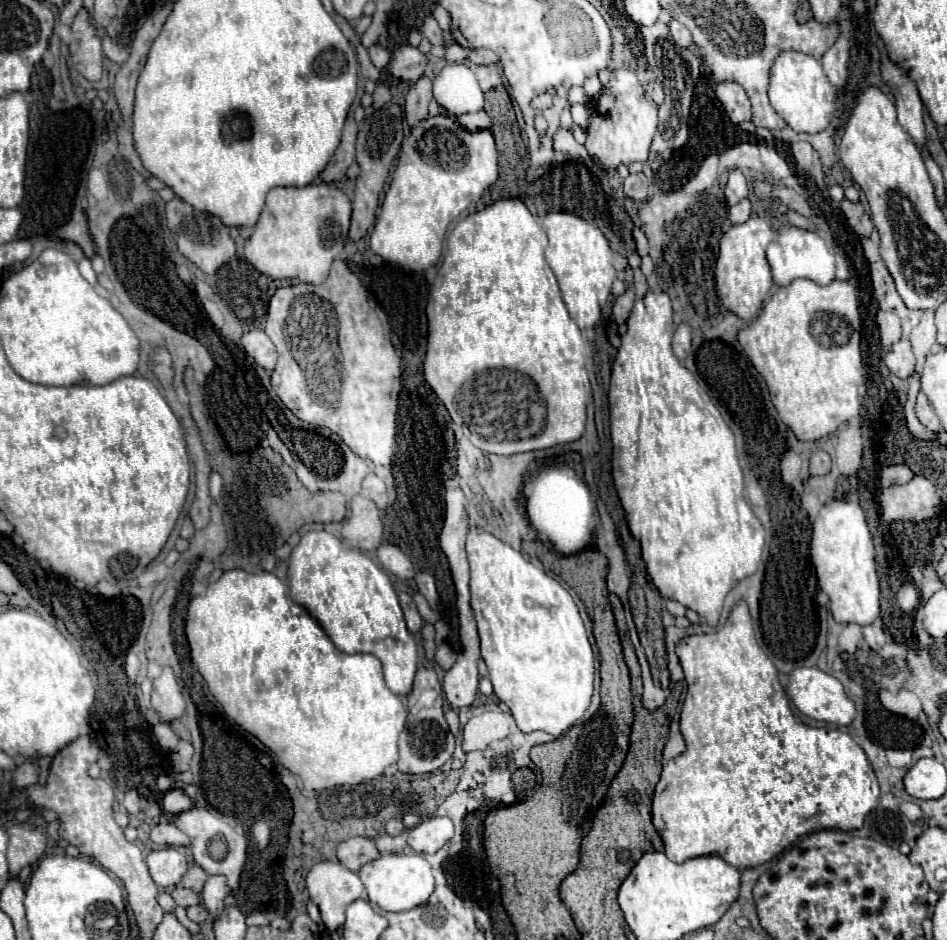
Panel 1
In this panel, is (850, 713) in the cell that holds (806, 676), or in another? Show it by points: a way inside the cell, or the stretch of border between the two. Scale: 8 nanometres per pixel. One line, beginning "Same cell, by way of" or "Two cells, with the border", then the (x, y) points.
Same cell, by way of (811, 671), (839, 693)

